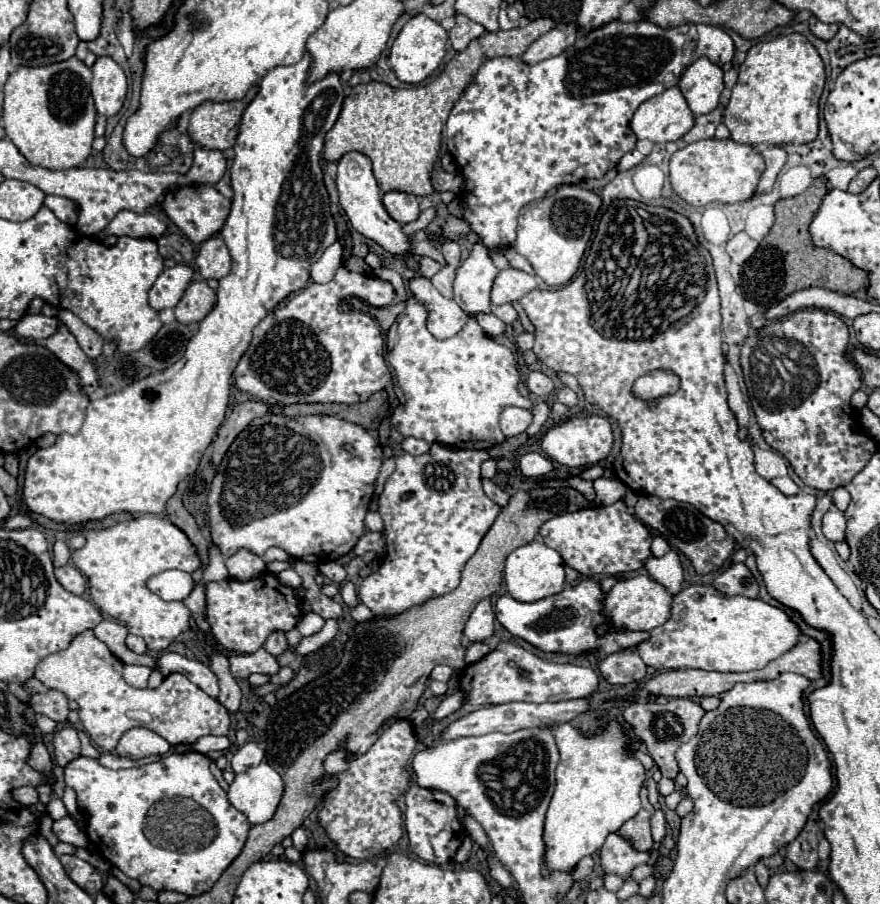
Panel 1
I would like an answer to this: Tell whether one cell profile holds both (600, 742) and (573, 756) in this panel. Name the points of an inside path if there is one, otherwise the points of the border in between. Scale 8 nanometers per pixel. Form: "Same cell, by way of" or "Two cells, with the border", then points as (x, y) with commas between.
Same cell, by way of (585, 746)

